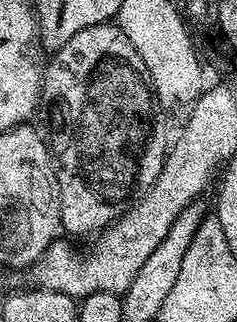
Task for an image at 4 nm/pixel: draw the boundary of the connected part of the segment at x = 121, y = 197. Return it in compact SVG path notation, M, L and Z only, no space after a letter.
M104 24L102 26L90 26L81 32L77 32L77 36L73 36L66 42L60 50L54 51L51 63L46 63L45 69L41 74L41 102L47 106L47 118L51 121L51 138L49 134L49 149L53 159L55 175L59 181L59 195L61 196L61 220L63 221L62 229L67 230L77 237L83 238L86 234L90 236L98 235L123 217L123 213L130 210L140 198L145 196L145 192L149 192L149 188L157 180L157 176L163 170L163 161L167 159L167 151L169 149L168 139L163 139L163 118L159 114L155 114L155 106L157 107L157 99L155 97L155 87L151 85L151 77L149 76L149 68L145 68L145 60L141 60L141 56L137 56L137 48L133 48L133 44L124 36L122 30L115 24Z

